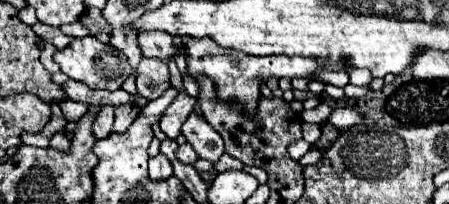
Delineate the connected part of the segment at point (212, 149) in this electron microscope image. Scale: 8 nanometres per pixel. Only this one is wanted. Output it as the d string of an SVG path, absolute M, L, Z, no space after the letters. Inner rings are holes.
M191 113L187 117L187 121L183 123L181 131L183 131L187 143L195 149L199 159L207 159L215 165L221 159L221 155L225 153L221 135L203 117Z

